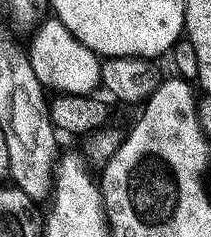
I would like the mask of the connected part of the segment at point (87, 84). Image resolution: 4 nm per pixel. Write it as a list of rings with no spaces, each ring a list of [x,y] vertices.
[[[57,18],[49,19],[43,19],[33,29],[34,37],[30,40],[30,46],[28,45],[29,58],[36,78],[46,90],[54,94],[91,95],[95,91],[93,88],[97,89],[102,82],[100,78],[102,60],[98,53],[75,38],[68,30],[68,26],[64,26],[64,22]]]

